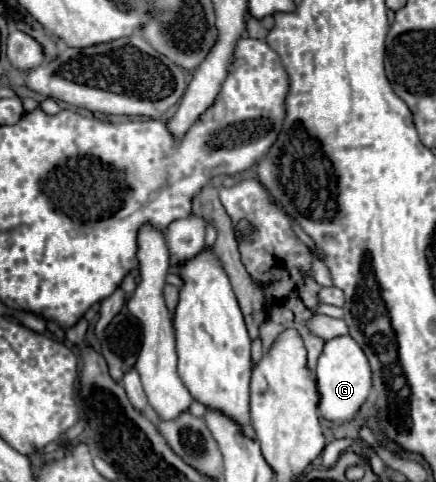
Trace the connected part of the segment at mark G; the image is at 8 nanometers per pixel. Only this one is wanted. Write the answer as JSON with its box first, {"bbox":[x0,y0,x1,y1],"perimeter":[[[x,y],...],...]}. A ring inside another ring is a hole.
{"bbox":[315,335,371,423],"perimeter":[[[341,335],[325,343],[323,353],[319,355],[319,361],[317,361],[315,377],[317,377],[317,389],[319,389],[319,413],[333,423],[343,423],[353,419],[371,391],[369,361],[363,349],[357,345],[357,341],[351,335]]]}

